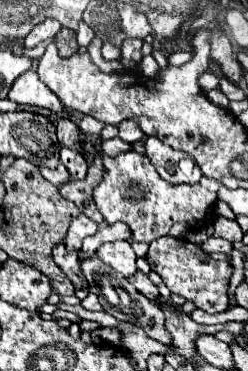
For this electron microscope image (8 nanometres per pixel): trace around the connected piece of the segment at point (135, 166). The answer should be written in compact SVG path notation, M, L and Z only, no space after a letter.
M121 153L117 157L101 155L103 161L103 177L99 185L93 189L93 199L105 217L107 223L123 221L131 227L135 241L151 243L169 233L173 223L201 223L205 221L209 207L217 201L217 189L221 187L217 181L201 177L195 185L171 185L159 177L151 161L137 153Z

